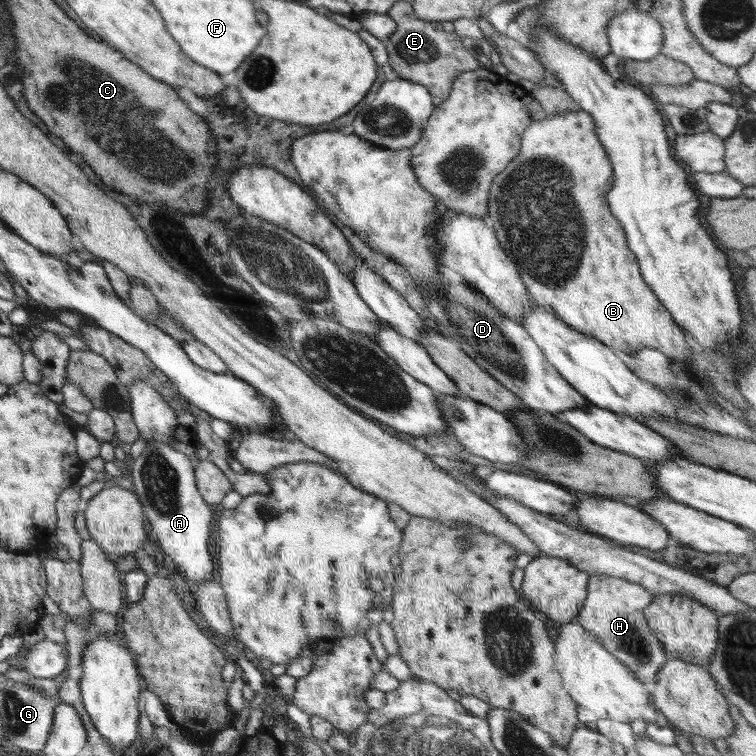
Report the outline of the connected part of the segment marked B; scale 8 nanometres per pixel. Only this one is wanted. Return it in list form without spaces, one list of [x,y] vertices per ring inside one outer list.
[[[579,110],[578,112],[561,112],[554,114],[550,119],[532,123],[522,135],[520,154],[512,162],[506,172],[502,172],[498,178],[494,178],[492,188],[490,188],[490,202],[488,202],[488,214],[485,217],[488,224],[495,230],[496,238],[502,250],[509,255],[510,261],[517,267],[523,283],[526,285],[530,298],[538,306],[549,308],[558,315],[560,320],[575,328],[578,332],[591,336],[602,342],[611,349],[614,348],[618,354],[633,354],[643,348],[655,348],[661,350],[672,362],[690,364],[691,348],[684,339],[684,335],[679,325],[675,323],[673,316],[666,310],[666,307],[658,300],[654,291],[646,284],[639,271],[639,265],[635,254],[627,245],[624,229],[618,219],[611,213],[608,206],[607,194],[613,185],[613,168],[609,161],[607,152],[596,134],[596,125],[590,114]]]

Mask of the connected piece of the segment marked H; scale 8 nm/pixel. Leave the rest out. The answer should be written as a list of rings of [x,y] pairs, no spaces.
[[[594,573],[590,574],[587,597],[577,614],[578,624],[594,633],[599,643],[625,664],[650,693],[655,689],[658,671],[668,660],[662,643],[652,634],[644,616],[643,611],[652,599],[652,594],[635,582]]]

